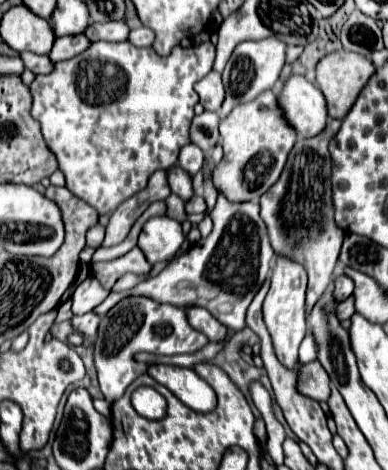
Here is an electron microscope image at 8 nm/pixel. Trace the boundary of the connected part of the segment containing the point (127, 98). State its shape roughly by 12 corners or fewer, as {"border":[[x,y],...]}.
{"border":[[96,41],[28,85],[100,215],[190,143],[210,41]]}

